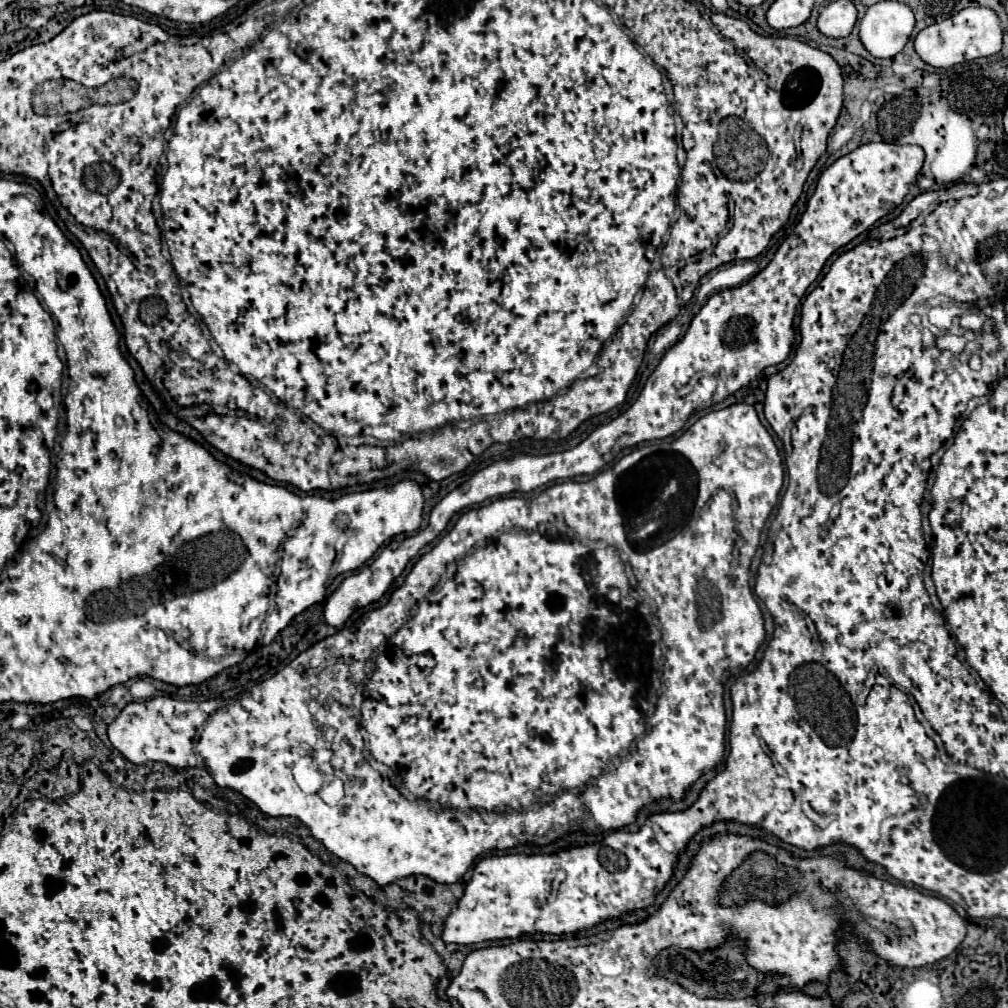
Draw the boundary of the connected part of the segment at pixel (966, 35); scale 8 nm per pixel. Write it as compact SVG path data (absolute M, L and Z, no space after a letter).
M982 6L966 8L966 10L958 12L956 16L946 18L942 22L932 24L932 26L924 28L922 32L918 32L918 36L914 40L914 48L916 48L918 56L934 68L950 68L954 64L976 60L982 56L992 56L992 54L1000 52L1000 48L1002 48L1000 18L990 8L982 8Z

